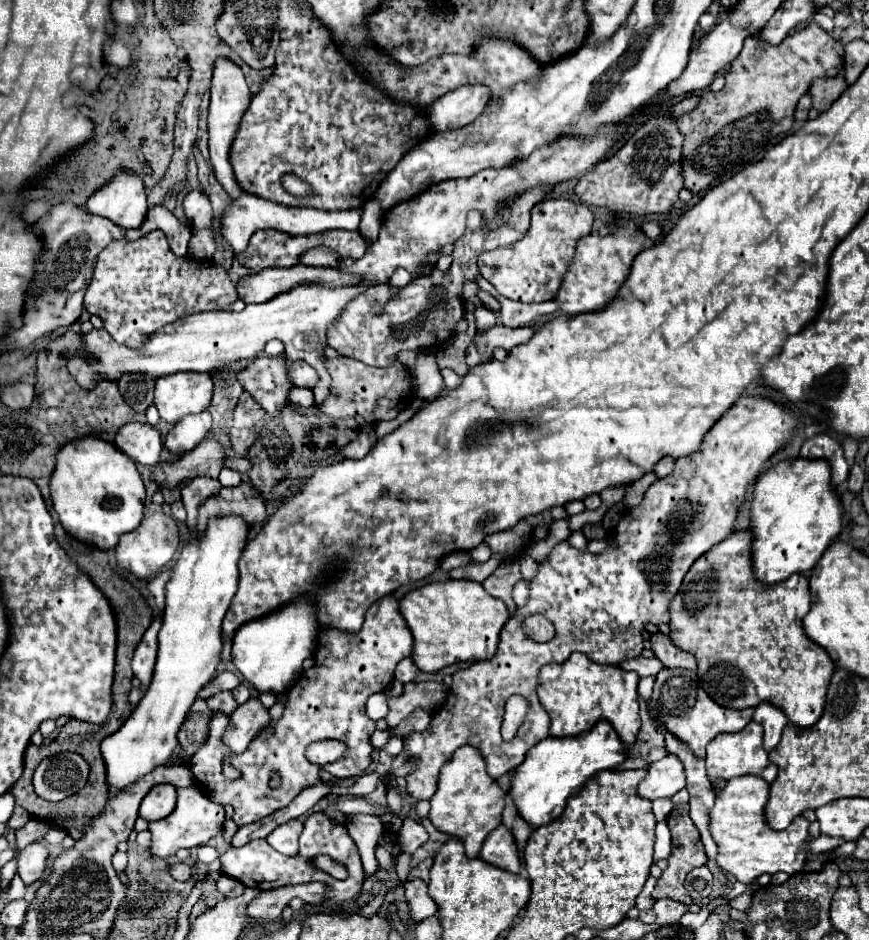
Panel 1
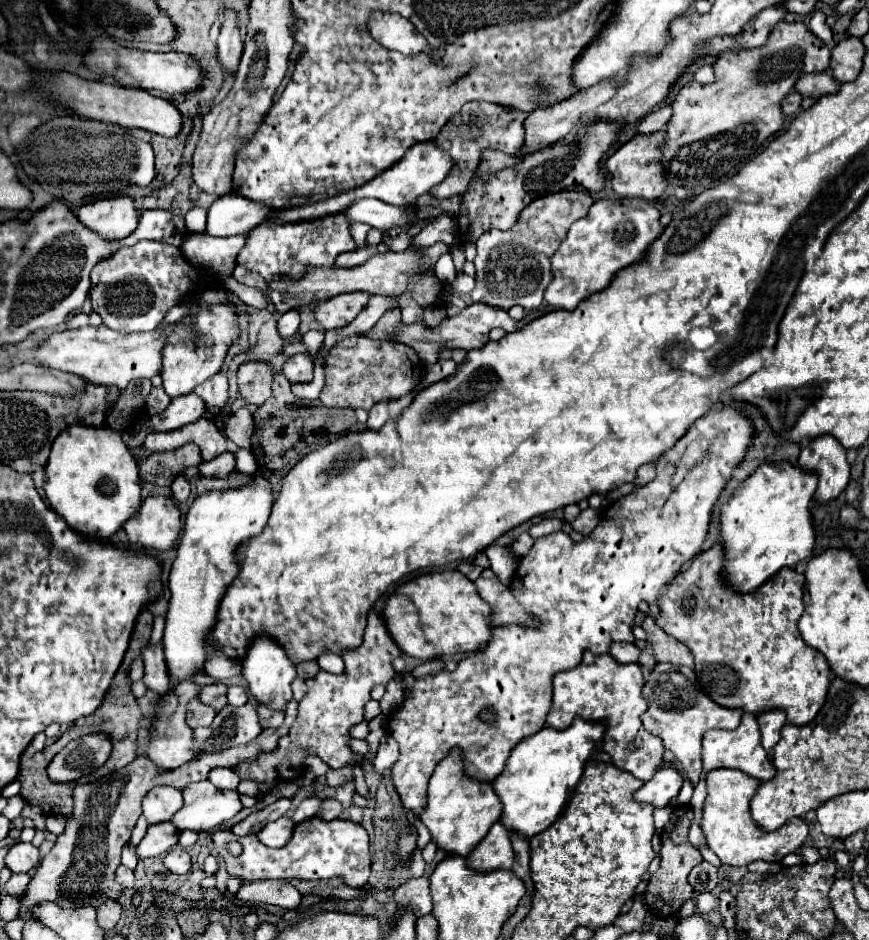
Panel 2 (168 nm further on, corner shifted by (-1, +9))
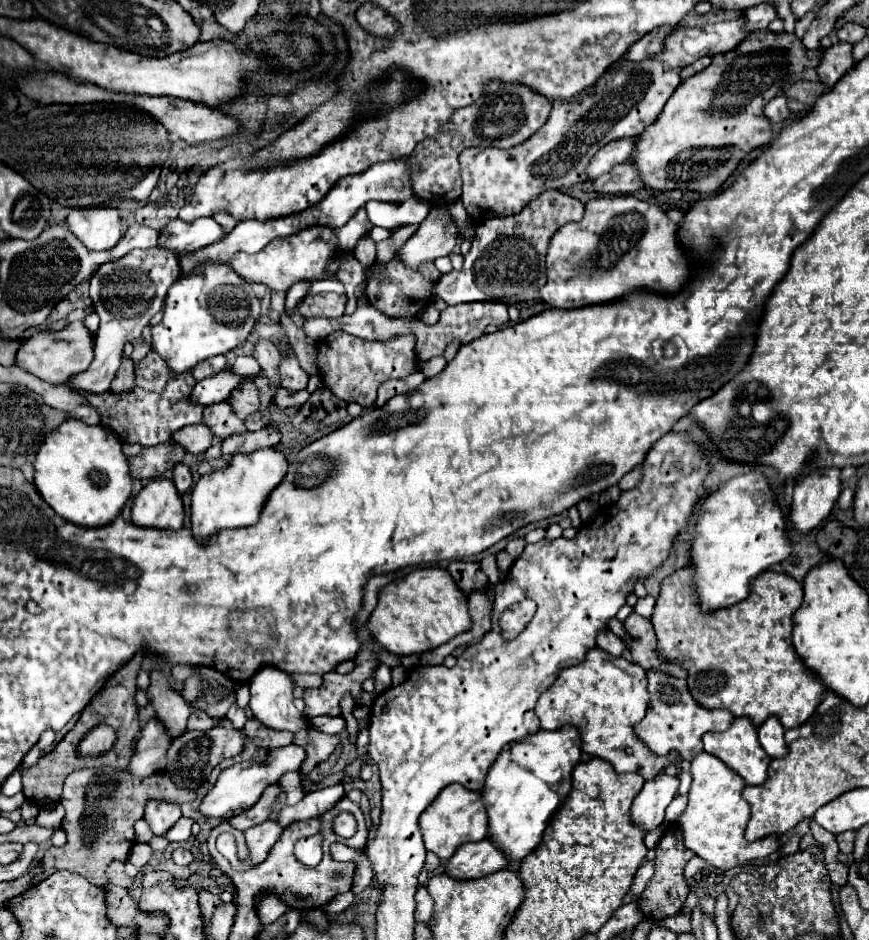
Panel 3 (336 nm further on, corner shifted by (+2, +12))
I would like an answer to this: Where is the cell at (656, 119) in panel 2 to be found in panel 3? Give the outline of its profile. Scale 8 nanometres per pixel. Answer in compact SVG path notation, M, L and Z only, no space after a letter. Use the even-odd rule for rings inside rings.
M621 138L621 140L613 140L607 146L599 148L599 152L591 158L585 170L587 180L595 180L597 176L609 172L613 166L623 164L631 156L633 146L635 146L635 138Z

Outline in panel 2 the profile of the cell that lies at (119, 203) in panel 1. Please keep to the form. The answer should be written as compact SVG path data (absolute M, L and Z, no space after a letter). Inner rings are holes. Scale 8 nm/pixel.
M120 195L80 207L78 219L104 239L122 239L136 229L138 209L130 195Z

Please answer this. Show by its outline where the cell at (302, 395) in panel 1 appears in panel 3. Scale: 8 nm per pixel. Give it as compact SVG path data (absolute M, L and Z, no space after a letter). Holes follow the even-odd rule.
M279 388L279 392L273 396L273 402L281 408L289 408L289 406L301 406L309 400L309 392L307 390L299 390L299 392L287 392L285 388Z

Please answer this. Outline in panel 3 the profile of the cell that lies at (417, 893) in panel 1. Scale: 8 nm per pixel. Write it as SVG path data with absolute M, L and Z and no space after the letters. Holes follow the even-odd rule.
M419 886L419 888L417 888L415 902L417 902L415 920L417 920L417 922L429 922L431 912L433 912L433 900L431 900L431 896L429 896L429 892L427 892L425 886Z

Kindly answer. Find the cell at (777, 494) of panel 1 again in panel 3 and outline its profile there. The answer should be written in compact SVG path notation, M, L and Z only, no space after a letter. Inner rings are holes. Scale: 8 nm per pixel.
M759 472L735 476L703 500L703 514L695 526L689 552L689 566L693 568L693 582L703 612L741 602L747 598L749 582L757 574L789 556L791 544L783 526L783 514L769 492L765 476Z

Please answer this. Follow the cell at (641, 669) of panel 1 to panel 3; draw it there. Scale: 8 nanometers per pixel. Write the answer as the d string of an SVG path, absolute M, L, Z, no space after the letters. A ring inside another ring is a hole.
M601 630L597 636L597 648L613 654L613 656L621 656L621 652L625 650L625 644L619 636L615 636L611 630Z

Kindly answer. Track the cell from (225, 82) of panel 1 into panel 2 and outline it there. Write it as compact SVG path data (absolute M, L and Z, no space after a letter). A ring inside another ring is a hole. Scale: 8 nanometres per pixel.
M234 13L224 15L224 23L218 37L218 63L230 75L236 75L242 55L242 39L238 33L238 19Z

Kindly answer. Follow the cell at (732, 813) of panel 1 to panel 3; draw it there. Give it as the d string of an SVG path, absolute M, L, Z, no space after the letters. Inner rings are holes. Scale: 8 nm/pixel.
M701 752L691 760L691 776L693 784L689 788L689 804L677 818L677 824L683 832L683 842L689 850L723 872L779 850L779 840L775 836L755 842L745 840L743 834L749 822L749 804L741 796L741 790L745 788L741 776L707 752Z

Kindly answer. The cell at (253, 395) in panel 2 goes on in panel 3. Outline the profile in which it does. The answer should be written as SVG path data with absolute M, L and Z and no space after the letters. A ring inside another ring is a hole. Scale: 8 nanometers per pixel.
M253 382L243 384L243 388L237 388L235 392L231 392L229 404L241 420L247 420L251 414L255 414L259 410L259 394L255 384Z

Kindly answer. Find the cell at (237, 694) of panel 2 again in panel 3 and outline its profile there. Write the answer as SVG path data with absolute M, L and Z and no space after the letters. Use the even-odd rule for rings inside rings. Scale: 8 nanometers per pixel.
M231 706L229 708L229 712L227 712L227 716L225 716L237 730L241 730L243 726L245 726L245 722L247 722L247 716L245 716L245 710L241 710L239 706Z

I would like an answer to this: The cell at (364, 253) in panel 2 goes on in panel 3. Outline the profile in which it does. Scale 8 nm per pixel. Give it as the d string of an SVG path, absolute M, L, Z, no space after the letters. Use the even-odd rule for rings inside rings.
M349 252L345 254L341 266L339 266L339 272L337 272L337 280L345 286L347 290L347 304L345 314L352 314L357 309L357 297L355 295L355 288L357 284L361 284L365 280L365 272L363 272L363 266L355 260L355 256Z

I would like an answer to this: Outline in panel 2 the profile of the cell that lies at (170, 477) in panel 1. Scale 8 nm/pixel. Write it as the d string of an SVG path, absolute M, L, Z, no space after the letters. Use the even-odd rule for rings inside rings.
M186 443L174 451L158 451L148 455L140 465L140 475L148 483L156 483L164 487L164 485L172 485L172 481L188 467L196 467L200 463L202 463L202 455L198 445Z

